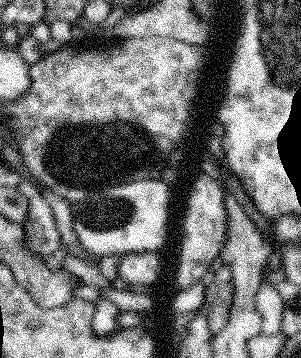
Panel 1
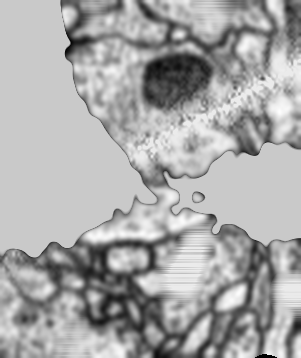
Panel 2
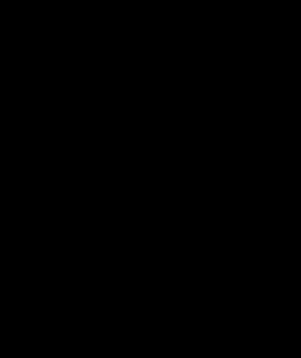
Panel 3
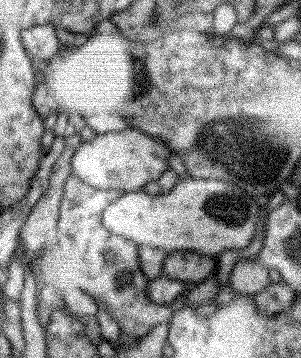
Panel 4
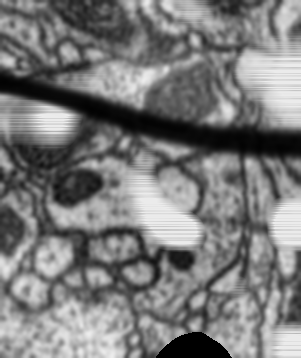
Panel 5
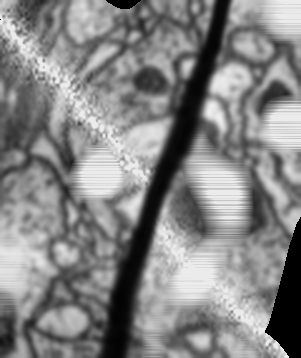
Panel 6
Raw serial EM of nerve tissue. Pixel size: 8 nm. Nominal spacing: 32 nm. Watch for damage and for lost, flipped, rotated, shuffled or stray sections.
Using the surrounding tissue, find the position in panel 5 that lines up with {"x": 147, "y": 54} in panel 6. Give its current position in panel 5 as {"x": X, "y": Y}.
{"x": 185, "y": 281}

